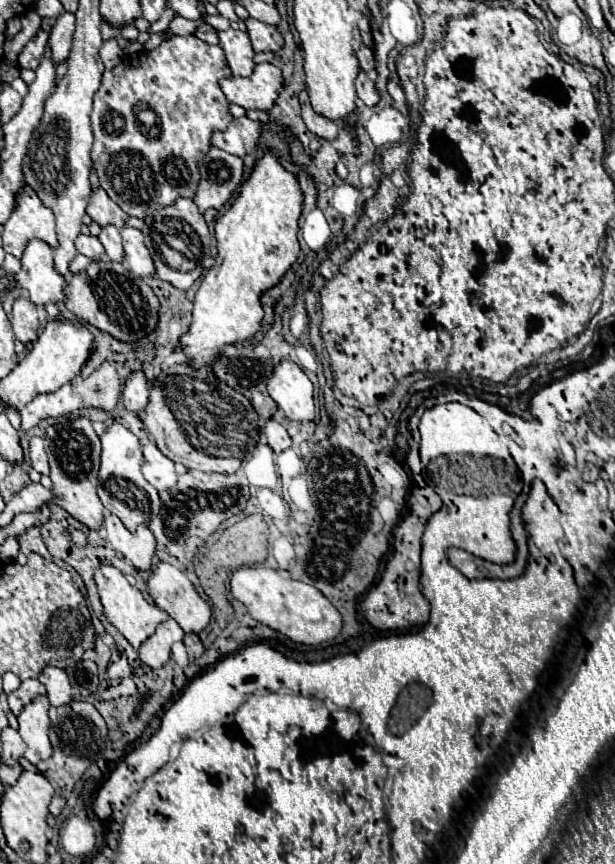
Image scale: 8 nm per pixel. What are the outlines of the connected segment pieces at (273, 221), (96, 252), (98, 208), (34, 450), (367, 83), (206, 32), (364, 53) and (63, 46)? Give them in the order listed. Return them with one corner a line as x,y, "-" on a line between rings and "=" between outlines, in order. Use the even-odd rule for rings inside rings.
266,154
260,162
256,162
250,178
242,184
240,194
234,200
232,208
216,220
218,258
216,258
216,264
204,276
196,292
190,330
184,336
180,336
180,352
188,356
186,360
188,366
192,368
208,366
220,356
224,346
248,340
260,330
262,318
264,318
264,310
260,302
262,294
284,278
284,274
300,254
300,244
296,236
300,214
302,214
302,192
300,192
298,180
280,166
276,156
=
80,234
76,238
76,250
90,260
102,260
102,256
104,256
100,240
94,236
86,236
86,234
=
100,188
92,194
92,200
90,200
86,212
100,226
110,226
112,224
112,226
122,228
122,226
126,226
126,220
128,220
128,216
120,210
120,206
114,204
108,198
108,194
=
32,438
30,440
30,460
32,460
32,468
34,470
38,470
40,474
50,474
48,458
46,458
46,450
44,450
44,440
42,438
=
360,72
358,78
356,78
356,92
358,92
358,98
366,104
366,106
374,106
378,104
380,96
378,96
378,90
376,90
376,84
368,78
366,72
=
200,24
194,34
196,34
200,40
208,42
208,44
218,44
218,32
216,32
210,24
=
362,46
362,48
358,50
358,60
360,60
360,68
362,68
362,70
366,70
366,72
370,72
370,70
374,70
374,68
376,68
374,52
372,52
370,48
366,48
366,46
=
64,12
58,16
56,24
50,32
50,44
52,44
52,56
56,62
62,62
72,46
72,34
74,34
74,14

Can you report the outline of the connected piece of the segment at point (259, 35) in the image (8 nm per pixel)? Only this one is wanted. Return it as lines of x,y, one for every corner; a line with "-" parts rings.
254,18
244,20
244,24
246,24
246,32
252,40
254,52
278,52
284,46
284,38
276,30
276,26
264,24

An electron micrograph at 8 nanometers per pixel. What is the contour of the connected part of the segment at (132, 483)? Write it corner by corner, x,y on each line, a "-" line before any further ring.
114,422
108,432
100,438
102,440
102,464
100,464
100,500
104,508
112,514
116,514
122,524
134,532
140,524
146,524
152,516
152,510
160,508
160,496
150,482
144,480
142,476
142,448
138,438
124,428
122,424

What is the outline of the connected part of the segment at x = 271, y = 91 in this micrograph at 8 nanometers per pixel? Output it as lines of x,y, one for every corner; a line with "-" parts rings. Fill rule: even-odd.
264,62
258,64
254,74
248,78
224,78
220,88
232,104
238,104
246,110
270,110
278,98
282,84
282,70
270,62

